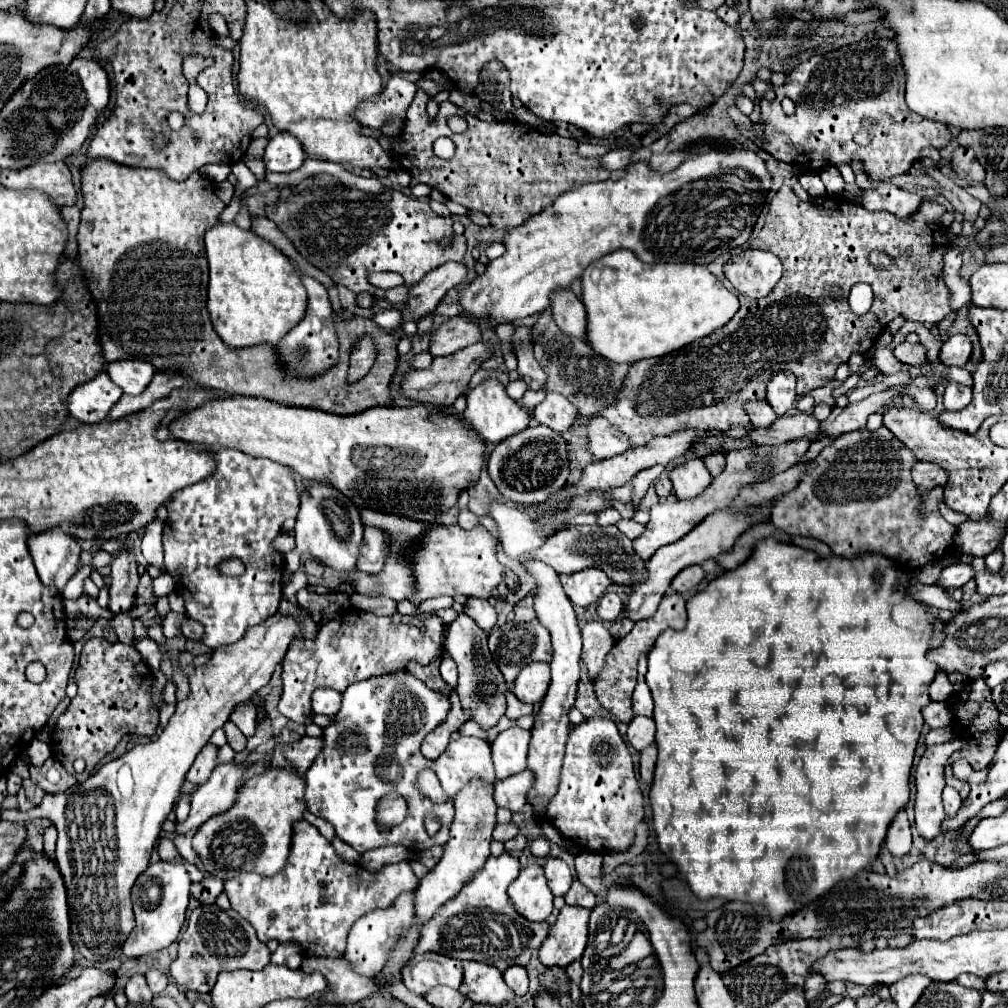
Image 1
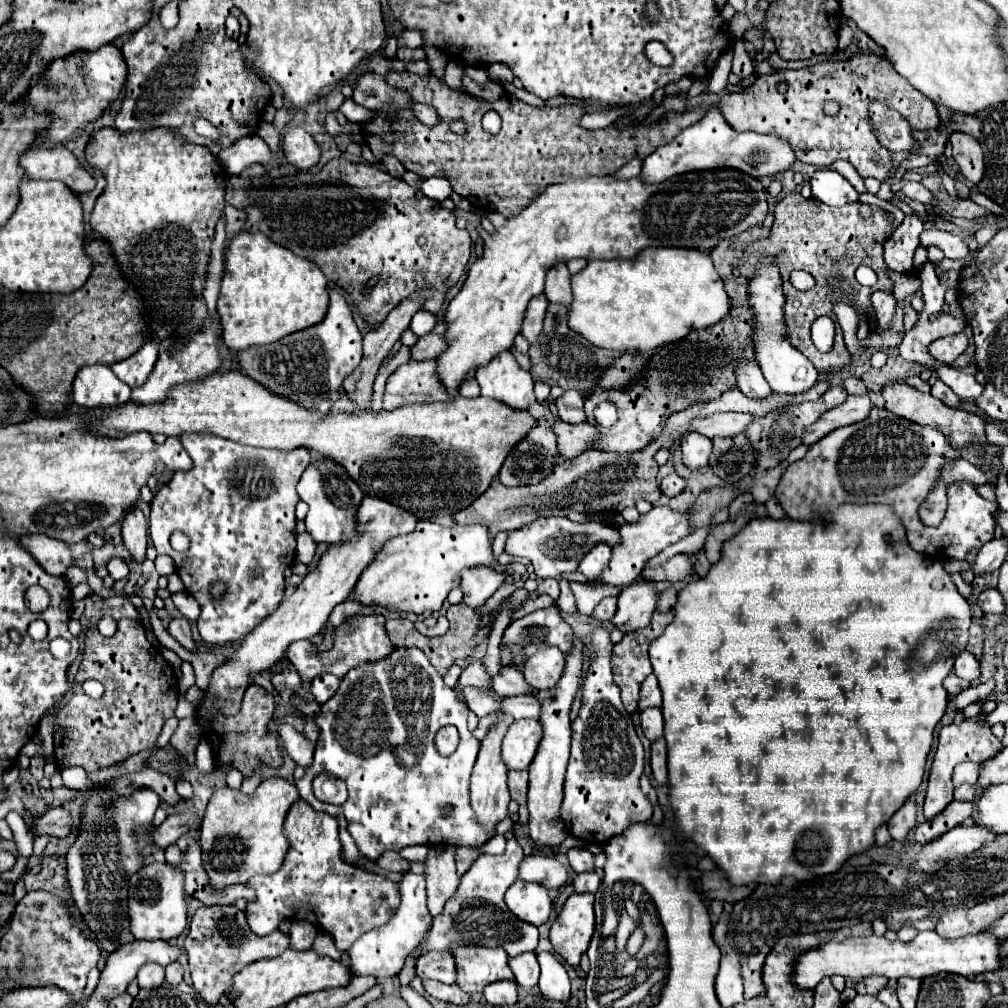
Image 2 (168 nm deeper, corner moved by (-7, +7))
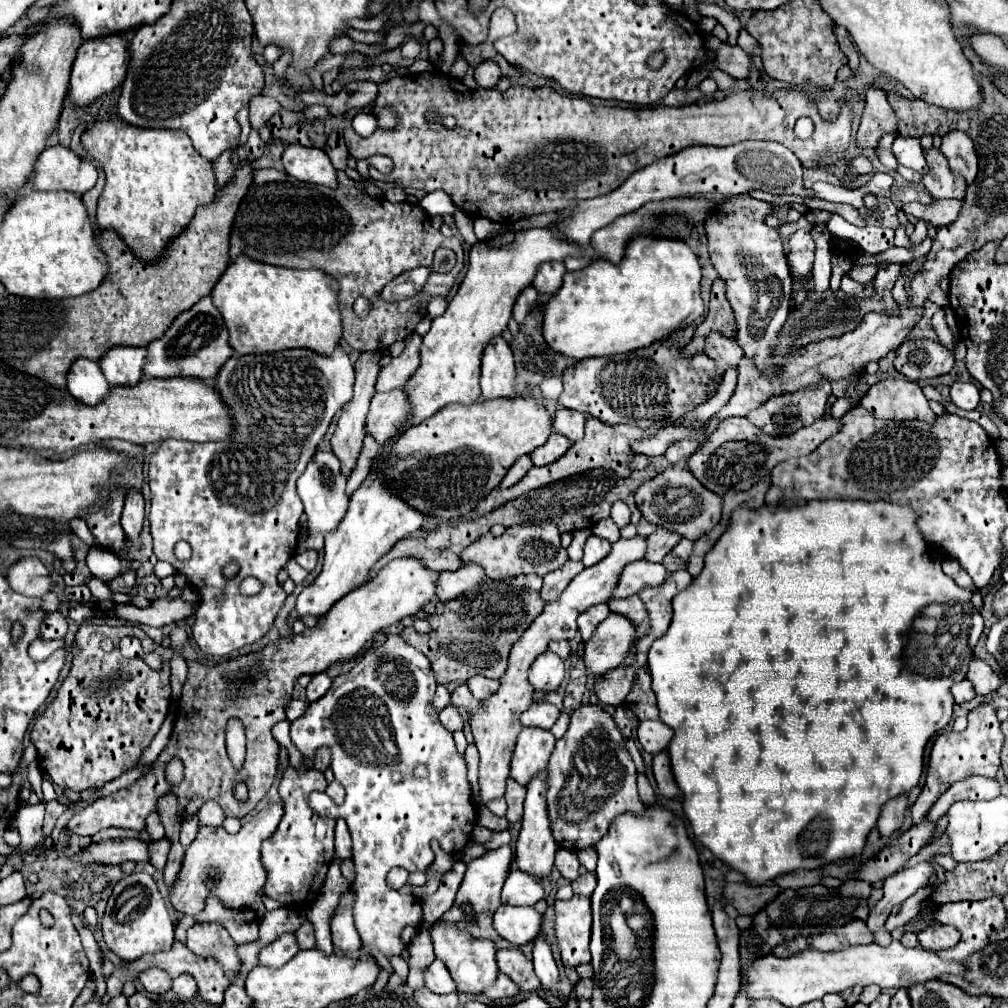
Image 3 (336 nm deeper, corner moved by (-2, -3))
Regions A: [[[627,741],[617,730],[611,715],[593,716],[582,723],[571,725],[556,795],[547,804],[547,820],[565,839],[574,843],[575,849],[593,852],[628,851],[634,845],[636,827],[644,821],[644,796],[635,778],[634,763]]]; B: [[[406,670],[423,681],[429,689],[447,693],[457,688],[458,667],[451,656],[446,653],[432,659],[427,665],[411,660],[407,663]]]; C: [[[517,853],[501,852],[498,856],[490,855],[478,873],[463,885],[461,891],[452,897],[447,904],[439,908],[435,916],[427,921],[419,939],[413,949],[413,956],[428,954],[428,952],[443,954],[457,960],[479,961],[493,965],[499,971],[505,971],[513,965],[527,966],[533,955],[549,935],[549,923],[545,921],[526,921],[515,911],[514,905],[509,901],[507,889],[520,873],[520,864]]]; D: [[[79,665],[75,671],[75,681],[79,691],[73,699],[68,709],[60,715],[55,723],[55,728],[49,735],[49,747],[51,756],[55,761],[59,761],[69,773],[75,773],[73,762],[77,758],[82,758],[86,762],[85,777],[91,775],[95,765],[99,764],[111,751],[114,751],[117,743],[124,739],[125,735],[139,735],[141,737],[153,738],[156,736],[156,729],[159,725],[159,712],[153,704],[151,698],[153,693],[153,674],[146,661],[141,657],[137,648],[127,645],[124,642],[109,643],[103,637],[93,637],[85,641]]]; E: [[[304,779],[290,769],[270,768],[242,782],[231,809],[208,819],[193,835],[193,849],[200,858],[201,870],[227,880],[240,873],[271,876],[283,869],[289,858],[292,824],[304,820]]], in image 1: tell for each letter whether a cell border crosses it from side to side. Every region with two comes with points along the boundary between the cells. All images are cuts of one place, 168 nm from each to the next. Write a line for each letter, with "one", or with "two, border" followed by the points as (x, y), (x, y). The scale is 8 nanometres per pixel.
A: one
B: two, border (441, 656), (439, 674), (449, 690)
C: one
D: one
E: one

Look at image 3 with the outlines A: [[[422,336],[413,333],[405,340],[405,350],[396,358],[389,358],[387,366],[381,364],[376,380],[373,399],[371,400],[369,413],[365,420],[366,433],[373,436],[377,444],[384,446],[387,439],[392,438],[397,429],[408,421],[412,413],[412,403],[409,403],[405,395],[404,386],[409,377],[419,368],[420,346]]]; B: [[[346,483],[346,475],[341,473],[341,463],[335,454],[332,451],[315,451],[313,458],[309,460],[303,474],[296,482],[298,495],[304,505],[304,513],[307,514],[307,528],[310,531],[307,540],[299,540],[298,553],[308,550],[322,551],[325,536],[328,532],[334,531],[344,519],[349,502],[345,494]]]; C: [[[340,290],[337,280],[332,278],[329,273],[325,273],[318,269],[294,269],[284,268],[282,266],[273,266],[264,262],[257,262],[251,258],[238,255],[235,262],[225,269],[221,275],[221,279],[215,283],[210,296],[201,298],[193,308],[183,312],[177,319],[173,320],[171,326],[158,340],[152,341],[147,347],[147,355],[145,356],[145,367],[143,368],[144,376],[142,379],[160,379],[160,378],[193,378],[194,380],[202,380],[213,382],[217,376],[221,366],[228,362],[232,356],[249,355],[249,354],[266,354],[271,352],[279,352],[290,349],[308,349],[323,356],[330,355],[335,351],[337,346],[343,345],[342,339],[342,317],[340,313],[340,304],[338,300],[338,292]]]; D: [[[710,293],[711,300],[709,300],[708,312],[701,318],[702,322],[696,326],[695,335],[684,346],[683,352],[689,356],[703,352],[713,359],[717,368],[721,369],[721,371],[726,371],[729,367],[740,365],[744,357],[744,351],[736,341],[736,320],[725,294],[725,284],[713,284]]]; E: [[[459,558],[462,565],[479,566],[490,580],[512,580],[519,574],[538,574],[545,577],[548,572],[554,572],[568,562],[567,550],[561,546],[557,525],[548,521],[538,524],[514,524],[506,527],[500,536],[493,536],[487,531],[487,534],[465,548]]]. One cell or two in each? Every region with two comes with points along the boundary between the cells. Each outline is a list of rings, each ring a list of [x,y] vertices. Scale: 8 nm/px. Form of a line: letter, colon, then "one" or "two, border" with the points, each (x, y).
A: two, border (403, 389), (396, 387), (376, 393)
B: one
C: two, border (210, 296), (210, 300), (222, 315), (229, 336), (229, 346), (236, 353)
D: two, border (735, 339), (719, 331), (712, 330), (705, 337), (703, 351)
E: one

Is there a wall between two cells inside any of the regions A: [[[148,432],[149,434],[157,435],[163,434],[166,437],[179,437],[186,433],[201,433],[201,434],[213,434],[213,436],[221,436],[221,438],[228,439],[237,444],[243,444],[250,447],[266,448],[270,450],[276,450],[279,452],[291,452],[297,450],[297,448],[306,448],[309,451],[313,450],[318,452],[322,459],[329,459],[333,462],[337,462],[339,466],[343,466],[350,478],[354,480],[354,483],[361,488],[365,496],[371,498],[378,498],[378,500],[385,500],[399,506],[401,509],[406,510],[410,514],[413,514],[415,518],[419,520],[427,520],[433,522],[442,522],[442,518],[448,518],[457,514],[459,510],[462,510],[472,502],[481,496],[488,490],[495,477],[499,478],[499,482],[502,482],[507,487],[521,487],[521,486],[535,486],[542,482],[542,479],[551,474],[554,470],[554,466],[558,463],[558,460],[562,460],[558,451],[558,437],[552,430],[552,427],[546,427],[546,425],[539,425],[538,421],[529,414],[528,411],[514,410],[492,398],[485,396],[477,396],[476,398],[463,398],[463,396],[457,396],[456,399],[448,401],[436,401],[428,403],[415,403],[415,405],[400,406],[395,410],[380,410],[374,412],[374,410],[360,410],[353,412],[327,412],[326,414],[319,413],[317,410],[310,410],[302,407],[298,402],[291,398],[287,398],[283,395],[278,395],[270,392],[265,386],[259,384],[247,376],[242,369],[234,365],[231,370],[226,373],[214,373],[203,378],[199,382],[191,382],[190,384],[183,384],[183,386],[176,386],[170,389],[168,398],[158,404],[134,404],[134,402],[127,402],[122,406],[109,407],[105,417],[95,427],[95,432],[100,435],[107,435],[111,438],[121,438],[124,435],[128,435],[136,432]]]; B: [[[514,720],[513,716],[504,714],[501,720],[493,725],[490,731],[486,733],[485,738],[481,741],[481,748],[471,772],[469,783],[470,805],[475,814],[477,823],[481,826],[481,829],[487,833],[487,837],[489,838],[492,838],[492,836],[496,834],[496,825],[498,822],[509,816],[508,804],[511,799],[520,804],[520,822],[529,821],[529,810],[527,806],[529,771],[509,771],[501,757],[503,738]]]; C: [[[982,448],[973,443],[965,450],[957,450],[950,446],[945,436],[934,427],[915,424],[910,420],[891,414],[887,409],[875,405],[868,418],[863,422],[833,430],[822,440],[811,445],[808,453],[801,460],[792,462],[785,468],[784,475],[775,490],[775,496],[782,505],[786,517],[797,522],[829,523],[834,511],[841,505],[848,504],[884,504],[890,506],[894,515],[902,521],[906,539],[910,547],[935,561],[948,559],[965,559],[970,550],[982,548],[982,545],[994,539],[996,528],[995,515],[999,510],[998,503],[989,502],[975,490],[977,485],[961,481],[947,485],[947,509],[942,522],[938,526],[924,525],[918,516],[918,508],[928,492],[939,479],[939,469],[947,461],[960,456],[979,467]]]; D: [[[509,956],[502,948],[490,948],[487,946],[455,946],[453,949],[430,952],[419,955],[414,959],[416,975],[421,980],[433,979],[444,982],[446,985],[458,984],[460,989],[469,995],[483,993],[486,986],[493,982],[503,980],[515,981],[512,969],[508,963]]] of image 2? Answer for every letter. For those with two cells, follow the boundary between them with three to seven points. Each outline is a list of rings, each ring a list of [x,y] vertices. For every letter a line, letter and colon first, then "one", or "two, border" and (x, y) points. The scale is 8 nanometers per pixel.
A: two, border (538, 425), (531, 429), (505, 455), (496, 474), (497, 476)
B: two, border (509, 771), (506, 774), (506, 787), (511, 798)
C: one
D: two, border (451, 951), (456, 971), (456, 982)

